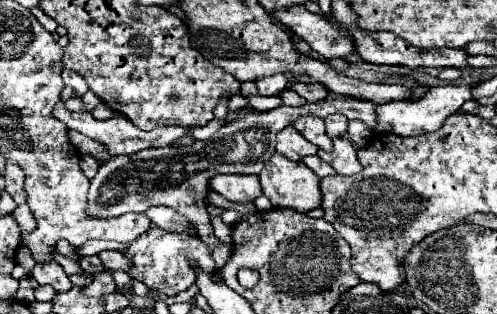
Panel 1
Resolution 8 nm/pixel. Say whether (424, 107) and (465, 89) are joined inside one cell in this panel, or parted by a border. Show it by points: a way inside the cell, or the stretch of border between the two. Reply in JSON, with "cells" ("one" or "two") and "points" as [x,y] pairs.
{"cells":"one","points":[[445,98]]}

